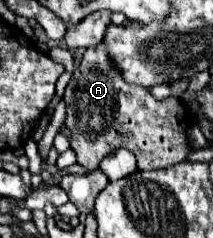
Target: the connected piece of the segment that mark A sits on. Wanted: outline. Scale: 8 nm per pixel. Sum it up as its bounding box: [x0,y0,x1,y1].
[63,43,192,171]

